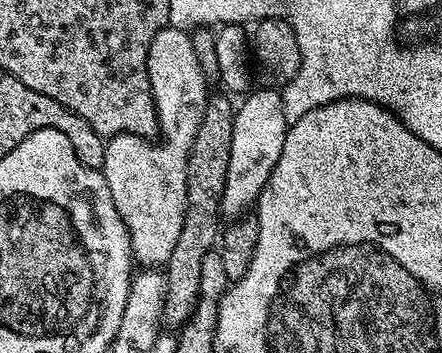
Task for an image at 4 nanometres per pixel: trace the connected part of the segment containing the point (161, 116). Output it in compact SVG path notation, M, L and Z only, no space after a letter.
M166 26L160 29L160 33L156 33L156 37L152 37L152 45L148 49L148 81L152 89L152 97L154 104L158 110L158 126L160 128L161 138L166 138L163 143L159 141L151 141L141 139L135 135L115 135L107 142L106 156L104 157L104 165L100 168L102 176L106 179L106 187L112 189L112 201L116 201L116 209L120 213L120 217L124 221L124 225L128 229L128 237L130 238L130 253L135 264L140 264L146 269L161 268L167 261L168 257L172 257L172 248L176 245L176 240L180 237L180 229L184 225L184 205L186 204L186 154L190 151L192 141L196 137L196 129L200 129L200 121L204 121L204 109L208 98L208 86L205 83L204 75L200 69L200 63L196 59L196 52L192 47L190 35L185 31L176 29L172 26Z

